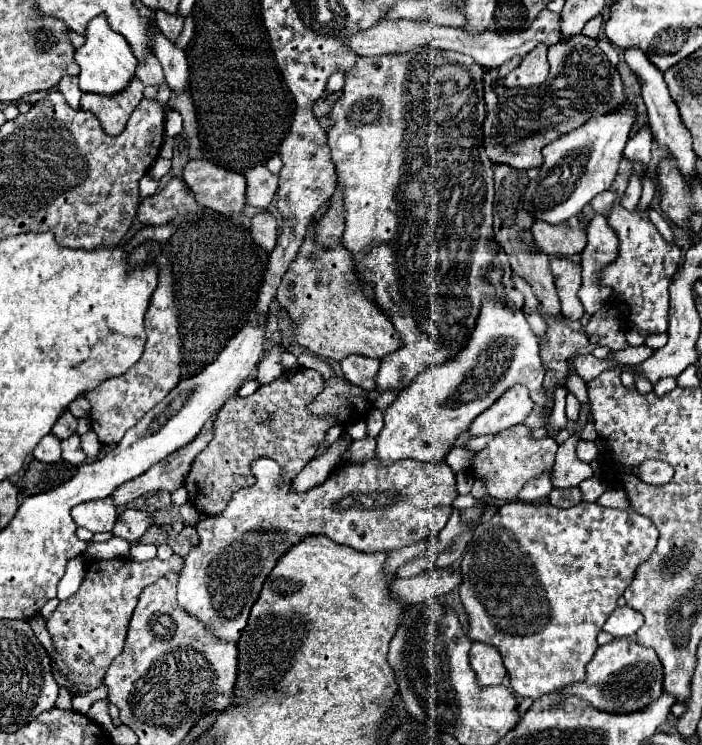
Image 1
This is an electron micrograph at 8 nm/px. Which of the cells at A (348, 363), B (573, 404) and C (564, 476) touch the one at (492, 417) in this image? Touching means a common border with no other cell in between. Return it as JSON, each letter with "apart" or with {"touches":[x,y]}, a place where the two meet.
{"A":"apart","B":"apart","C":"apart"}

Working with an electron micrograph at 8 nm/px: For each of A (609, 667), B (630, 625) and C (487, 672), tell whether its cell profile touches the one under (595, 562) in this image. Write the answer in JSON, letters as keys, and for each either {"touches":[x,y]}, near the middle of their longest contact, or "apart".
{"A":{"touches":[584,672]},"B":{"touches":[608,617]},"C":{"touches":[496,649]}}

